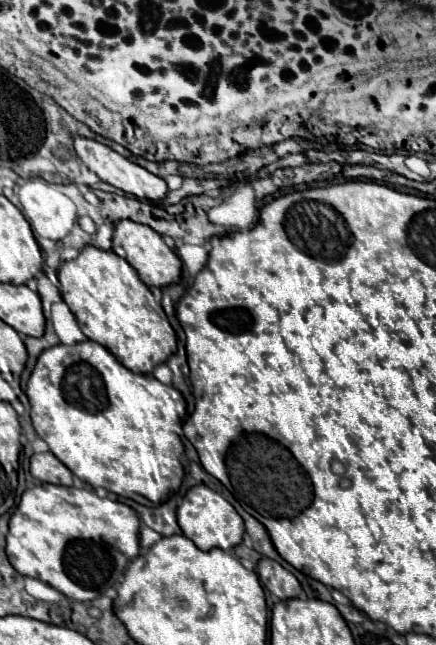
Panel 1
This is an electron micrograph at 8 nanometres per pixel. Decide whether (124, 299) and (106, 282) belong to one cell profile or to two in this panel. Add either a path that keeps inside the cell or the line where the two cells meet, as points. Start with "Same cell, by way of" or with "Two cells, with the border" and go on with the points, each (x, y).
Same cell, by way of (118, 288)

